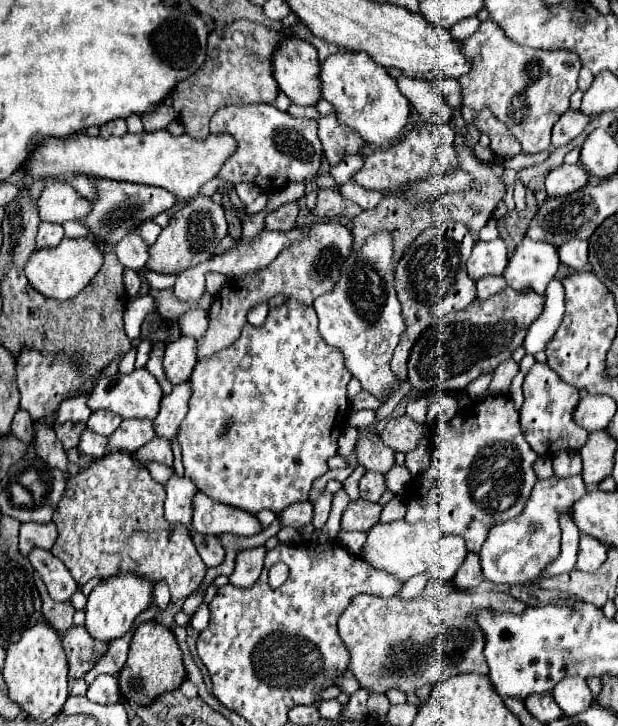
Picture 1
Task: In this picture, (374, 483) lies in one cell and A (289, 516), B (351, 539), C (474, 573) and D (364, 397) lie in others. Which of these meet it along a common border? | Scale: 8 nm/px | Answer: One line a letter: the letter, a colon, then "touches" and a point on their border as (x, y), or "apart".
A: apart
B: apart
C: apart
D: apart

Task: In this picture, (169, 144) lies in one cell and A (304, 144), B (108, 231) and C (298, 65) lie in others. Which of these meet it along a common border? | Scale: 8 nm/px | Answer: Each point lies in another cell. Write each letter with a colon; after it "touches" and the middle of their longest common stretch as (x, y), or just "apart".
A: touches (235, 150)
B: touches (137, 183)
C: apart

